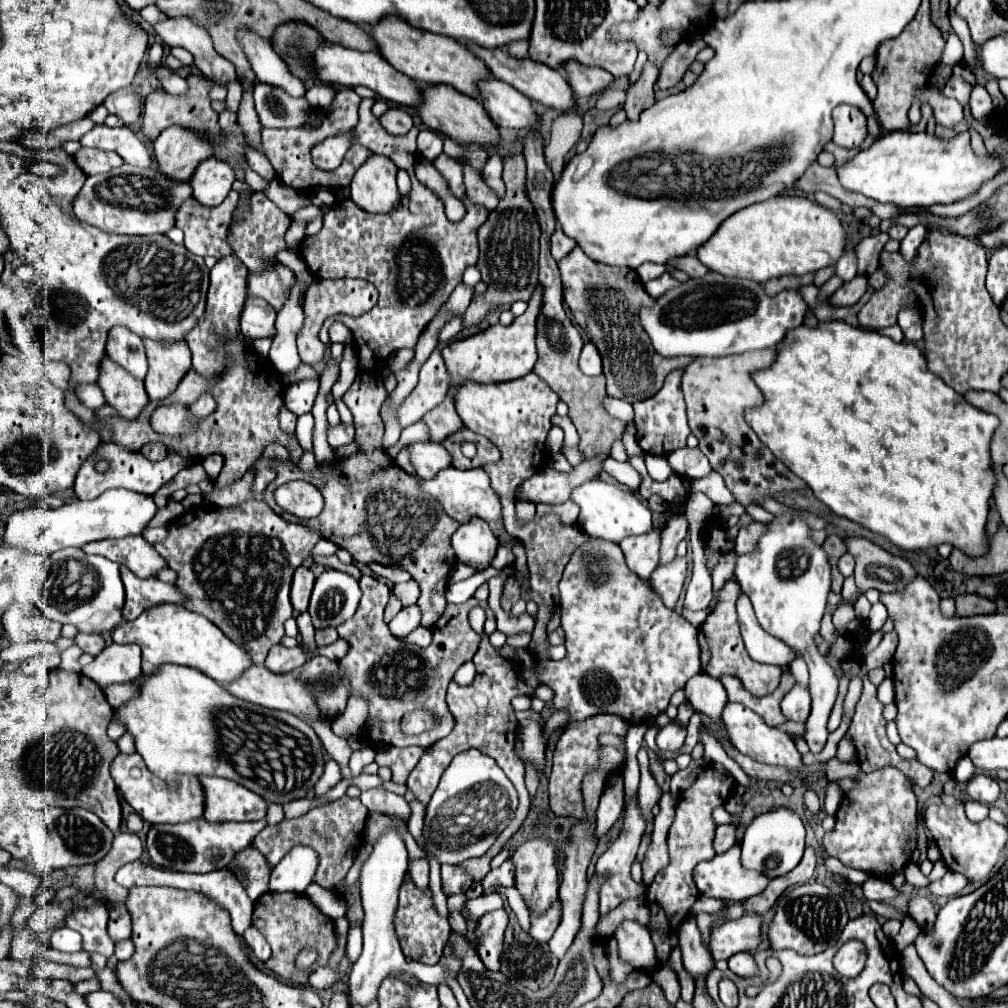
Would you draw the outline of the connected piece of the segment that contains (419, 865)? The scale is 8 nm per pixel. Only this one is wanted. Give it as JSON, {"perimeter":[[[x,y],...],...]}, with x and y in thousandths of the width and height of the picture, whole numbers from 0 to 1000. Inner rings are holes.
{"perimeter":[[[422,852],[406,856],[406,866],[416,884],[422,884],[426,880],[426,856]]]}

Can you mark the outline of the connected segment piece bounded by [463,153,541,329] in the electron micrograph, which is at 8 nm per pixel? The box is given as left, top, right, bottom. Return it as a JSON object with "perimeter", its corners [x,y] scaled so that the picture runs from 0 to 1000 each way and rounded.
{"perimeter":[[[509,152],[499,156],[499,180],[501,195],[495,199],[493,207],[485,211],[483,219],[475,225],[475,261],[477,279],[483,283],[479,293],[471,293],[461,314],[459,324],[473,324],[481,313],[491,305],[505,305],[511,299],[525,299],[533,287],[533,255],[535,255],[535,221],[531,209],[521,193],[521,156],[519,152]]]}

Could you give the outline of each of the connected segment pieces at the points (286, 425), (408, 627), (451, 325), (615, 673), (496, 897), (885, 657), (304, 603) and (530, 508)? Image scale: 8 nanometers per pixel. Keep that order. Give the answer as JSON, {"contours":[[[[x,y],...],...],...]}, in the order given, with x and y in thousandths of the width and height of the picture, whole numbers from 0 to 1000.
{"contours":[[[[279,406],[277,418],[279,418],[281,428],[285,428],[287,432],[291,432],[291,428],[293,428],[293,420],[295,420],[295,412],[291,412],[287,406]]],[[[406,600],[400,602],[386,618],[386,624],[390,626],[390,630],[394,630],[396,634],[404,632],[408,626],[412,626],[418,618],[418,606],[414,600]]],[[[455,314],[455,316],[449,316],[449,318],[443,318],[443,320],[438,324],[438,328],[436,328],[436,332],[434,332],[434,338],[436,338],[436,340],[443,340],[443,338],[447,338],[457,326],[459,326],[459,324],[457,324],[457,314]]],[[[584,533],[576,543],[572,543],[559,566],[555,588],[563,650],[557,656],[533,654],[531,664],[535,676],[551,688],[547,707],[561,703],[564,707],[563,717],[580,715],[596,707],[614,709],[626,719],[640,717],[644,711],[662,705],[666,689],[695,666],[691,624],[680,612],[662,604],[646,578],[622,563],[618,547],[612,539]]],[[[487,886],[487,888],[477,888],[473,892],[467,892],[461,896],[461,906],[465,908],[467,914],[477,912],[477,908],[489,904],[489,902],[497,902],[499,900],[499,892],[495,886]]],[[[882,626],[878,628],[876,636],[872,638],[872,642],[854,656],[854,664],[868,664],[868,662],[874,662],[878,656],[884,656],[886,648],[888,648],[888,642],[890,642],[890,626]]],[[[295,563],[293,570],[291,570],[291,580],[289,580],[289,598],[295,608],[305,606],[311,578],[313,578],[313,570],[309,568],[309,564]]],[[[515,499],[511,501],[511,507],[513,507],[513,515],[515,519],[525,519],[531,511],[531,499]]]]}

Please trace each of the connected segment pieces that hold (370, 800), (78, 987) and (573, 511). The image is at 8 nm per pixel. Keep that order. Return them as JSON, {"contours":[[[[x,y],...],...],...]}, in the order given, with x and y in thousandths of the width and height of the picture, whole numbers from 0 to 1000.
{"contours":[[[[380,781],[360,785],[358,795],[368,805],[376,805],[380,809],[402,809],[402,813],[406,813],[406,809],[408,809],[408,803],[406,803],[404,795],[394,787],[382,785]]],[[[93,962],[93,963],[94,963],[93,970],[78,974],[73,977],[73,981],[76,985],[78,985],[80,987],[86,987],[86,986],[96,983],[100,980],[99,973],[95,966],[95,962]]],[[[564,495],[564,497],[561,497],[561,499],[557,499],[557,501],[553,501],[553,503],[539,503],[539,501],[533,501],[533,503],[541,505],[539,509],[553,511],[553,513],[557,515],[557,519],[561,519],[561,521],[570,519],[570,517],[572,517],[572,511],[574,511],[574,503],[572,503],[566,495]]]]}

